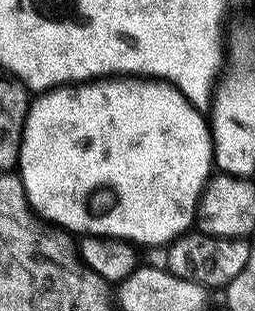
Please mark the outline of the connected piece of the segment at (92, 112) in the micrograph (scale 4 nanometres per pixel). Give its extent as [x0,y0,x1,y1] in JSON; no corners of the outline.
[19,77,215,247]

